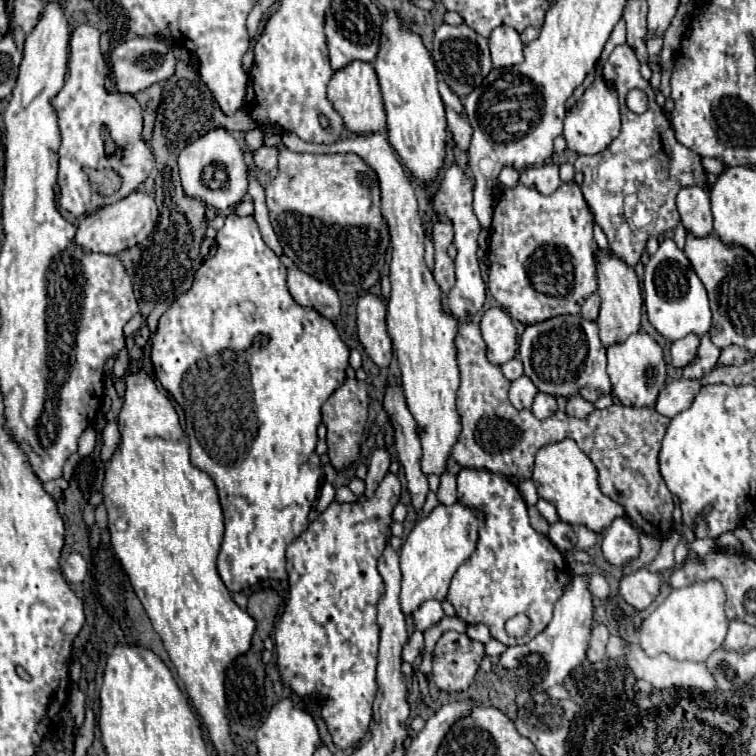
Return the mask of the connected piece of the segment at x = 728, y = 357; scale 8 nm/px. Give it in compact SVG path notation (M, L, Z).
M731 346L731 348L725 348L721 350L721 356L719 356L719 364L717 366L741 366L747 358L751 358L753 354L751 352L743 352L743 348L739 346Z

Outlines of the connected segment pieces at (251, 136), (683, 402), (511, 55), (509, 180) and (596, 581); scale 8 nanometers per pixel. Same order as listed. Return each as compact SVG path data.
M253 128L253 130L245 132L245 144L247 144L249 152L255 152L257 148L261 148L263 140L265 140L265 134L259 128Z
M697 378L673 380L663 388L663 392L659 392L655 410L663 416L673 418L691 406L699 390L701 390L701 382Z
M499 26L489 36L491 60L495 68L507 68L523 62L523 42L511 26Z
M503 168L503 172L499 174L499 182L505 188L515 188L519 184L519 172L513 168Z
M587 574L589 578L589 592L595 596L595 598L607 598L609 596L609 584L603 576L599 574Z

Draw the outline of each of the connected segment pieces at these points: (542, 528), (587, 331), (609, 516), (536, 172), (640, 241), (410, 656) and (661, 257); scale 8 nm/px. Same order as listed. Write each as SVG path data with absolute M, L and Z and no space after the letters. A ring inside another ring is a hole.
M529 506L529 520L531 520L531 526L533 526L537 532L547 534L549 524L547 524L547 522L545 522L545 518L537 512L537 508L535 508L535 506Z
M581 314L555 316L537 324L529 324L519 342L519 358L525 366L525 376L537 386L539 392L555 398L581 396L587 402L597 402L603 394L611 392L607 376L607 352L599 342L597 324L585 320Z
M561 440L549 446L543 446L535 456L535 468L531 480L537 486L537 492L543 500L551 502L559 518L571 526L587 526L591 532L603 534L611 522L623 514L623 508L615 502L611 502L609 496L605 496L599 488L599 482L595 480L597 468L589 460L589 456L573 442L573 440Z
M545 164L541 168L527 168L521 174L521 184L527 188L535 188L539 194L549 196L561 186L559 168L555 164Z
M621 44L611 52L611 58L603 68L603 78L617 90L619 96L621 134L603 152L595 156L579 156L575 170L583 172L585 176L581 184L583 196L593 212L595 222L603 228L613 254L627 266L635 268L651 236L659 238L667 230L677 228L679 210L675 198L679 190L687 186L699 186L709 192L711 186L707 182L707 172L701 166L701 156L675 140L669 118L655 102L655 90L651 84L639 74L639 60L627 44ZM633 88L641 88L649 96L649 108L645 114L633 114L625 106L625 96ZM629 194L637 196L637 206L627 218L625 198Z
M413 632L413 636L409 638L407 646L403 648L403 660L405 662L413 662L415 658L419 658L423 654L425 642L423 642L423 634L421 632Z
M671 238L661 240L659 250L649 258L649 264L645 266L643 302L649 322L668 340L673 342L687 334L709 336L709 330L713 326L713 314L707 292L701 280L695 276L685 252L679 250Z

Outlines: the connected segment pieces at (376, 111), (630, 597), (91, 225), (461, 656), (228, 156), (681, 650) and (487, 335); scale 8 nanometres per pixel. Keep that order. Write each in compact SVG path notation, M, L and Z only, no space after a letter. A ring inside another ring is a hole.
M355 62L355 64L349 64L347 68L341 68L339 72L335 72L329 86L327 86L327 100L333 104L333 108L343 118L345 128L353 134L383 132L385 126L387 126L379 80L377 80L371 64Z
M641 568L619 580L619 592L625 598L625 602L631 604L635 610L645 610L653 604L653 600L661 592L663 582L665 578L661 572Z
M139 190L131 192L123 200L89 214L77 228L75 244L79 244L87 252L101 252L101 254L119 254L127 248L146 245L157 225L157 216L159 216L159 210L151 194L139 192Z
M443 632L433 652L433 680L437 688L445 692L467 690L483 656L483 644L469 640L467 634Z
M223 128L211 130L207 136L183 148L179 154L179 174L185 196L197 198L221 212L233 210L243 200L249 186L243 166L243 150L239 142Z
M715 580L691 584L687 588L673 588L671 594L643 620L639 630L639 646L647 656L669 654L675 660L705 662L715 650L723 646L727 636L725 592Z
M489 308L481 316L481 334L487 344L487 360L503 366L517 352L517 332L513 320L501 308Z

